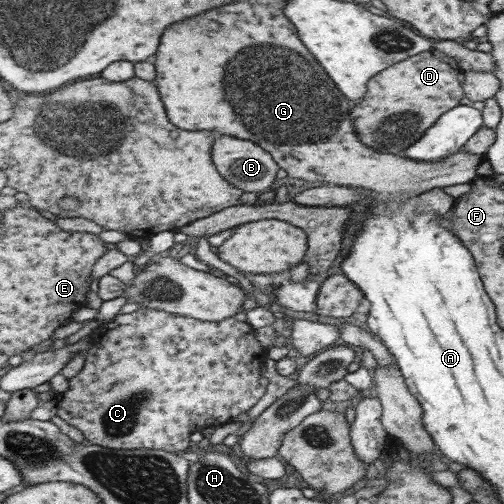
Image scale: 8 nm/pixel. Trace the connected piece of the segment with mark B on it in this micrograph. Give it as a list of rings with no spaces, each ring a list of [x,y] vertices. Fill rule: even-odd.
[[[222,136],[216,144],[215,164],[224,177],[228,178],[234,186],[248,193],[262,194],[276,182],[278,172],[282,166],[276,161],[276,158],[265,150],[259,143],[234,138],[234,136]]]

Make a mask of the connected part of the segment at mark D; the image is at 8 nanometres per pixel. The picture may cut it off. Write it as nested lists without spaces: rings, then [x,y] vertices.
[[[438,49],[415,54],[381,70],[368,84],[366,96],[351,105],[358,138],[376,152],[402,156],[405,148],[418,141],[444,112],[460,105],[465,92],[458,80],[459,72],[462,70],[454,58]]]

